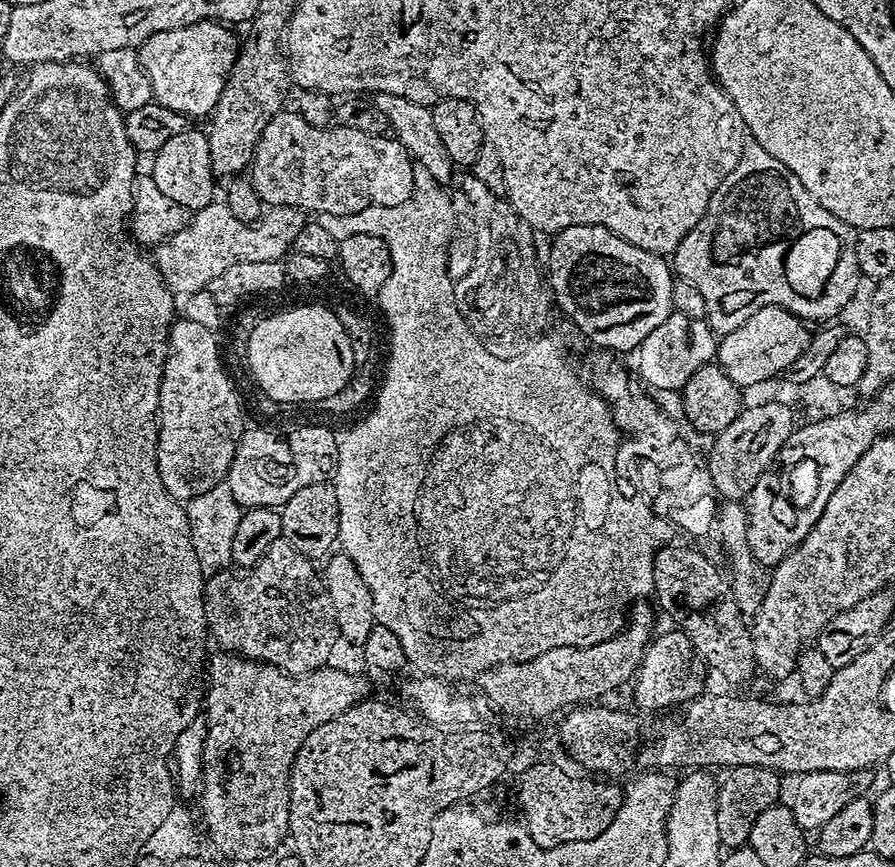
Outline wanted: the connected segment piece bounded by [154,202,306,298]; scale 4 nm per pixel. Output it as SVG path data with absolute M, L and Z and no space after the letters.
M213 202L197 208L189 215L188 224L182 226L168 240L155 245L154 259L168 291L183 298L207 289L218 274L238 262L283 261L293 251L298 230L306 222L305 213L298 208L269 207L260 219L252 224L242 222L230 214L227 204Z

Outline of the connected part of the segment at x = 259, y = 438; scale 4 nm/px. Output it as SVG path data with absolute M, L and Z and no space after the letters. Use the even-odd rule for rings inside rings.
M300 424L289 432L279 432L276 428L245 427L236 444L226 483L230 486L230 494L234 494L234 502L238 502L241 509L275 508L279 510L290 498L294 498L294 494L298 494L298 490L302 490L302 486L325 483L333 475L337 454L337 433L332 433L330 429L323 428L320 424Z

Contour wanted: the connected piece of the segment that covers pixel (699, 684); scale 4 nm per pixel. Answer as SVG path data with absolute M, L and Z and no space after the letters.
M671 630L655 637L648 645L640 668L634 677L636 684L636 704L648 712L667 713L689 704L705 691L704 672L706 665L690 642L690 638L681 630Z

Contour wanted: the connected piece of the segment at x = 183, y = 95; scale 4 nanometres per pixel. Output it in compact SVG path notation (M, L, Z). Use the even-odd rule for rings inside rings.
M203 20L169 32L155 32L138 49L140 66L152 84L155 103L181 112L185 118L207 117L213 110L236 61L238 36L214 20Z

